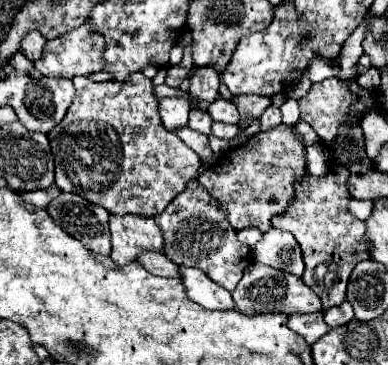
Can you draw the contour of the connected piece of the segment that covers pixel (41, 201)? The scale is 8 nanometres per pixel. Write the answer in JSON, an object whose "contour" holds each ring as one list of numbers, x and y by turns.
{"contour":[[51,185,49,189,39,189,39,191,29,191,29,193,23,193,23,199,27,199,29,203,33,205,39,205,39,207,47,207,51,199,55,199,57,195,61,193,61,189,57,185]]}

